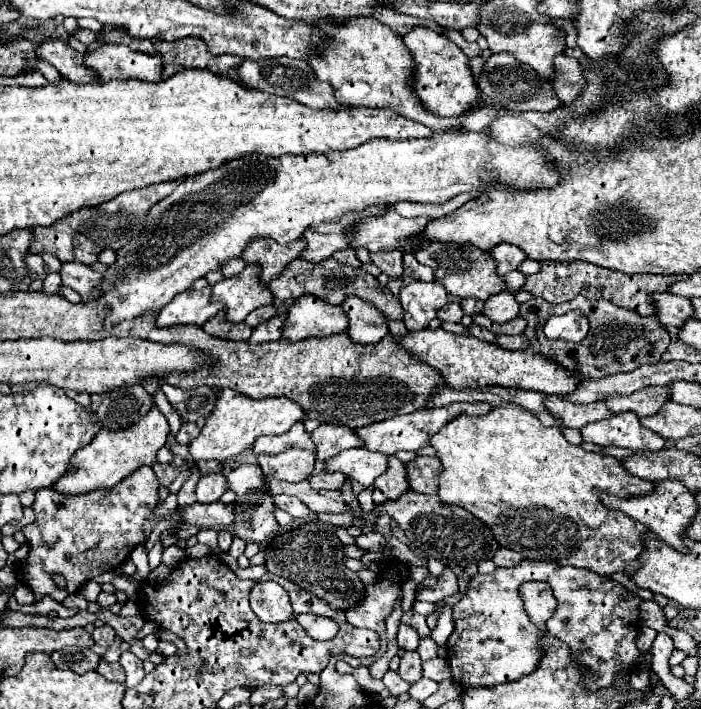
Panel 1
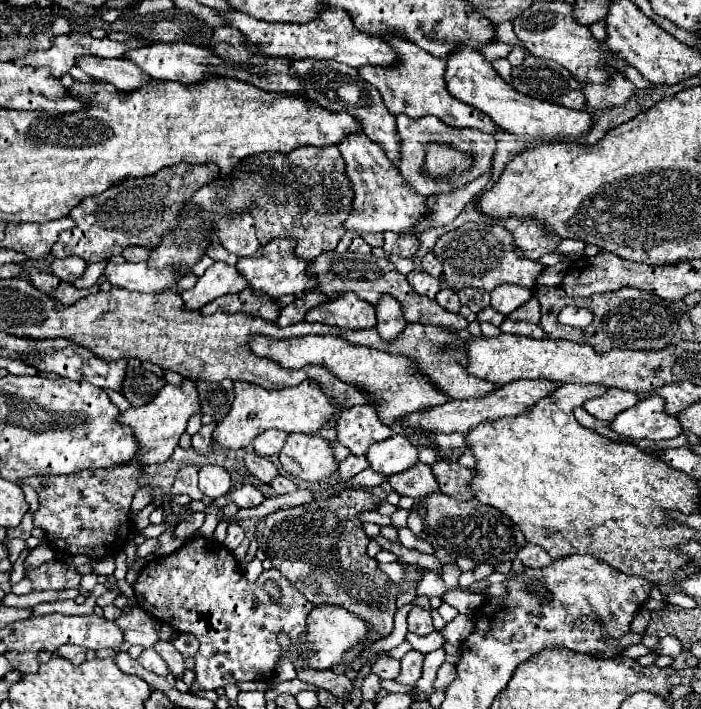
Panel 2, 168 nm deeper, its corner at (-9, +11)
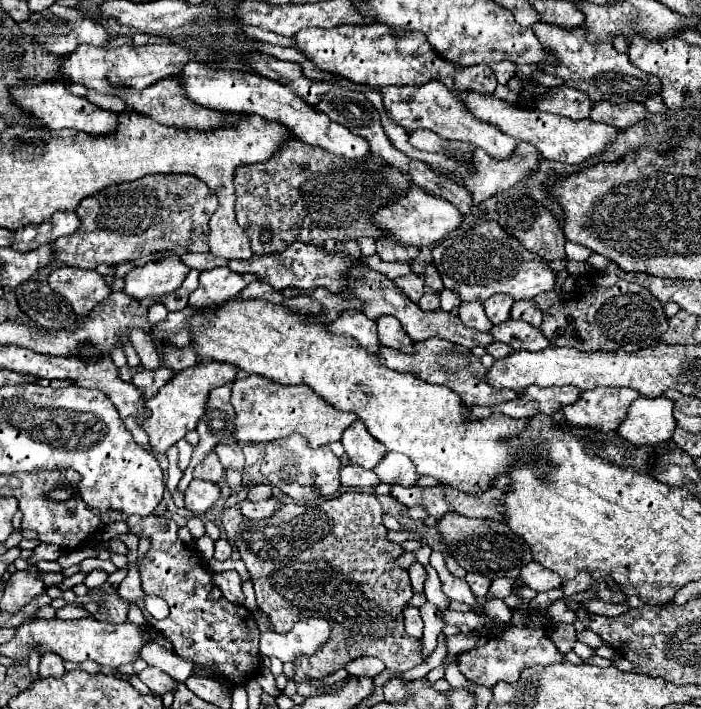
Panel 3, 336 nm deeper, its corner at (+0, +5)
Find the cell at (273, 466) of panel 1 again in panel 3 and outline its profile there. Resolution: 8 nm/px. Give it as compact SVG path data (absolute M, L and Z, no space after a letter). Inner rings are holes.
M289 435L277 439L265 447L265 457L261 463L261 473L273 487L279 487L285 495L295 501L313 501L317 497L331 497L341 487L339 483L339 457L331 453L329 447L309 447L301 435Z

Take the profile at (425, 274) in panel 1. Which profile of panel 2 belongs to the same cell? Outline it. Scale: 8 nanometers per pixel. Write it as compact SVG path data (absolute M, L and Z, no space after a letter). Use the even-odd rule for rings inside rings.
M426 253L420 265L422 265L422 269L424 269L426 273L430 273L432 277L442 277L442 263L434 257L434 253Z

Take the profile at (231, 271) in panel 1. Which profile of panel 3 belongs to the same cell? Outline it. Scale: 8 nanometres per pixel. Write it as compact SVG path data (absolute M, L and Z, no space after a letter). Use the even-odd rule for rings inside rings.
M185 253L185 255L181 255L181 261L185 265L189 265L191 269L197 269L197 271L205 271L205 269L213 269L213 267L227 265L225 259L215 257L211 253Z

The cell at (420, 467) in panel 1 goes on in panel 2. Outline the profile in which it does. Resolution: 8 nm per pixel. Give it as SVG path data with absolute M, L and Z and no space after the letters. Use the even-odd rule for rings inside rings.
M438 459L432 465L432 471L440 483L442 493L446 493L454 499L462 499L462 501L476 499L474 493L470 491L470 481L474 479L474 469L466 469L458 463Z

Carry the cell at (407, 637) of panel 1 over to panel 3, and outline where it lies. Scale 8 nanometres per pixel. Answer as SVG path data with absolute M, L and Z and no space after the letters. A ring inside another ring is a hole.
M407 607L403 611L405 615L405 631L415 637L415 639L421 639L423 635L423 621L421 621L421 615L419 615L419 609L417 607Z

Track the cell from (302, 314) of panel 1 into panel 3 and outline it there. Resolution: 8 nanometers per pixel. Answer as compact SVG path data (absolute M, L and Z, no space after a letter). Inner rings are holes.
M349 309L343 311L333 323L327 325L329 333L335 335L349 335L353 339L357 339L357 343L365 349L369 349L371 353L377 353L379 347L379 339L377 339L377 329L375 329L375 321L367 319L361 311L357 309Z

